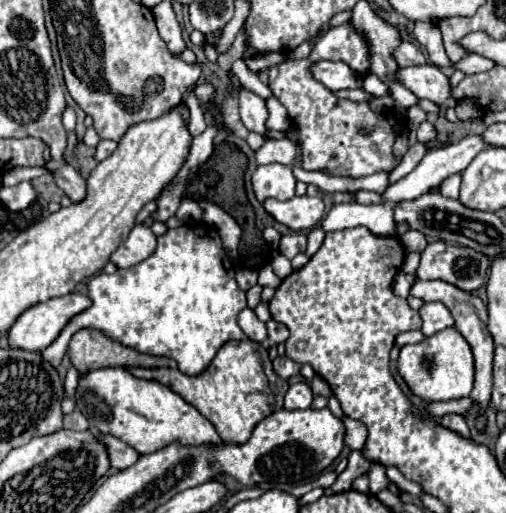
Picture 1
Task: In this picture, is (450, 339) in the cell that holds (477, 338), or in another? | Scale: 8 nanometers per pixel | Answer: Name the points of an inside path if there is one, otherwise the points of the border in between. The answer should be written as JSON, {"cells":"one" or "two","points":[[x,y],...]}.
{"cells":"two","points":[[455,326],[462,334],[462,337],[468,341],[474,356],[475,381],[470,396]]}

